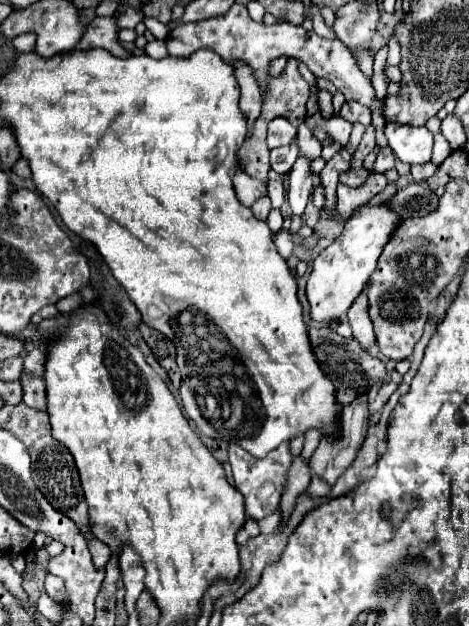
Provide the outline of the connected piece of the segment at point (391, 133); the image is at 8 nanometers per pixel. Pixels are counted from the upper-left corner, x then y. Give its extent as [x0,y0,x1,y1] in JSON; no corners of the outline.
[384,122,432,164]

